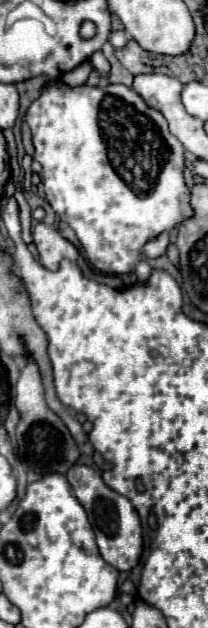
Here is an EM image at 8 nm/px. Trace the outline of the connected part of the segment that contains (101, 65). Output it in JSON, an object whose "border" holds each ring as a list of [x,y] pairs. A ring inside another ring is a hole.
{"border":[[[97,50],[97,52],[91,56],[91,64],[99,70],[101,76],[107,76],[107,74],[109,74],[109,62],[107,62],[107,58],[103,56],[101,50]]]}

